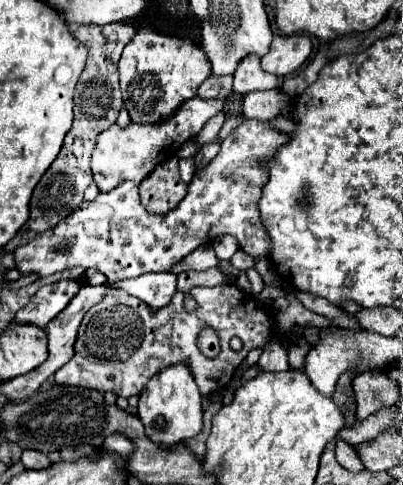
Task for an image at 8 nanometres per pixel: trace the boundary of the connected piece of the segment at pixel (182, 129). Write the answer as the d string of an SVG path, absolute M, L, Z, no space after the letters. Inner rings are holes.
M193 97L177 107L177 111L159 121L159 123L135 123L131 121L127 127L119 127L117 123L99 133L97 145L91 155L91 171L93 181L99 185L99 191L109 191L117 187L121 181L131 179L135 183L141 183L159 163L173 157L173 153L187 141L191 141L203 125L223 109L223 101L219 99L199 99Z

